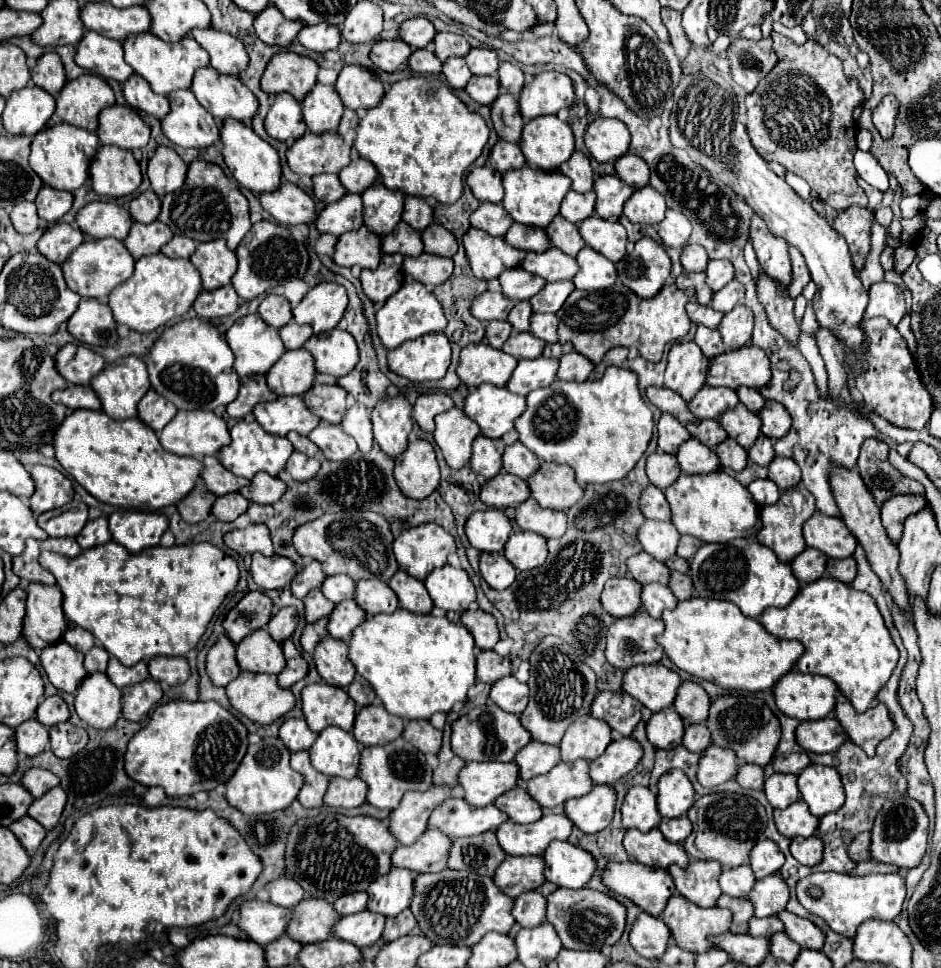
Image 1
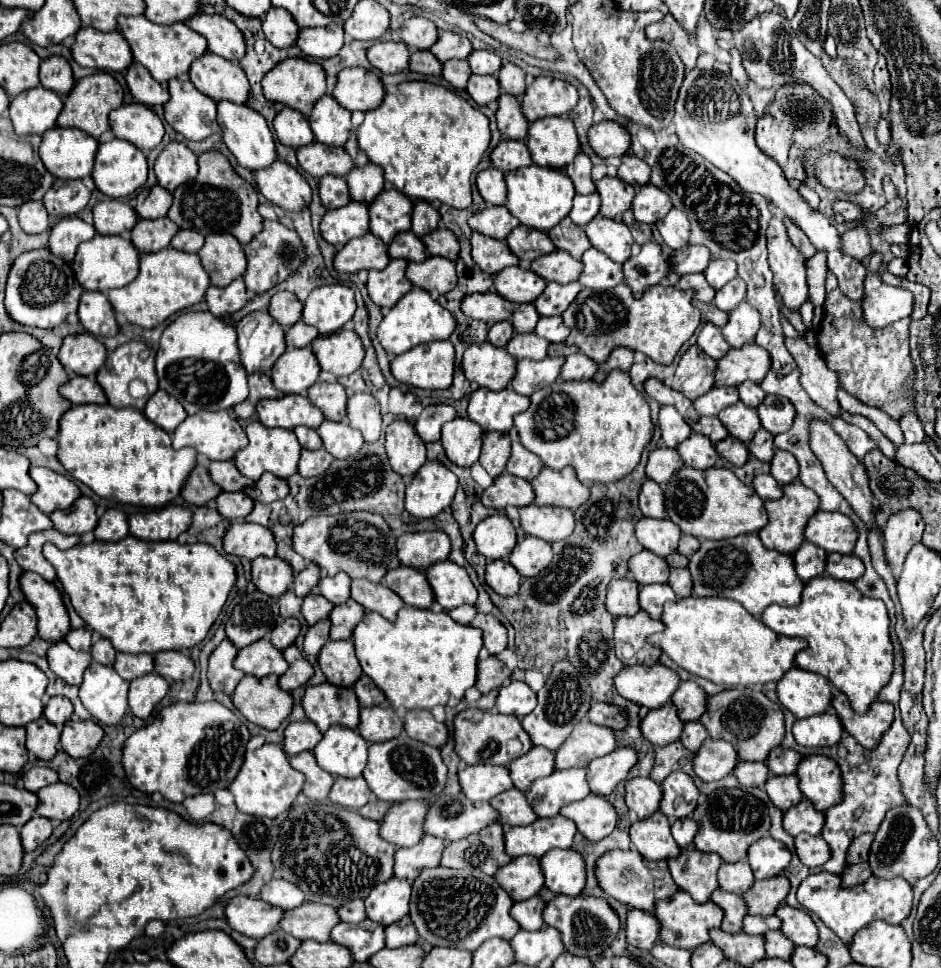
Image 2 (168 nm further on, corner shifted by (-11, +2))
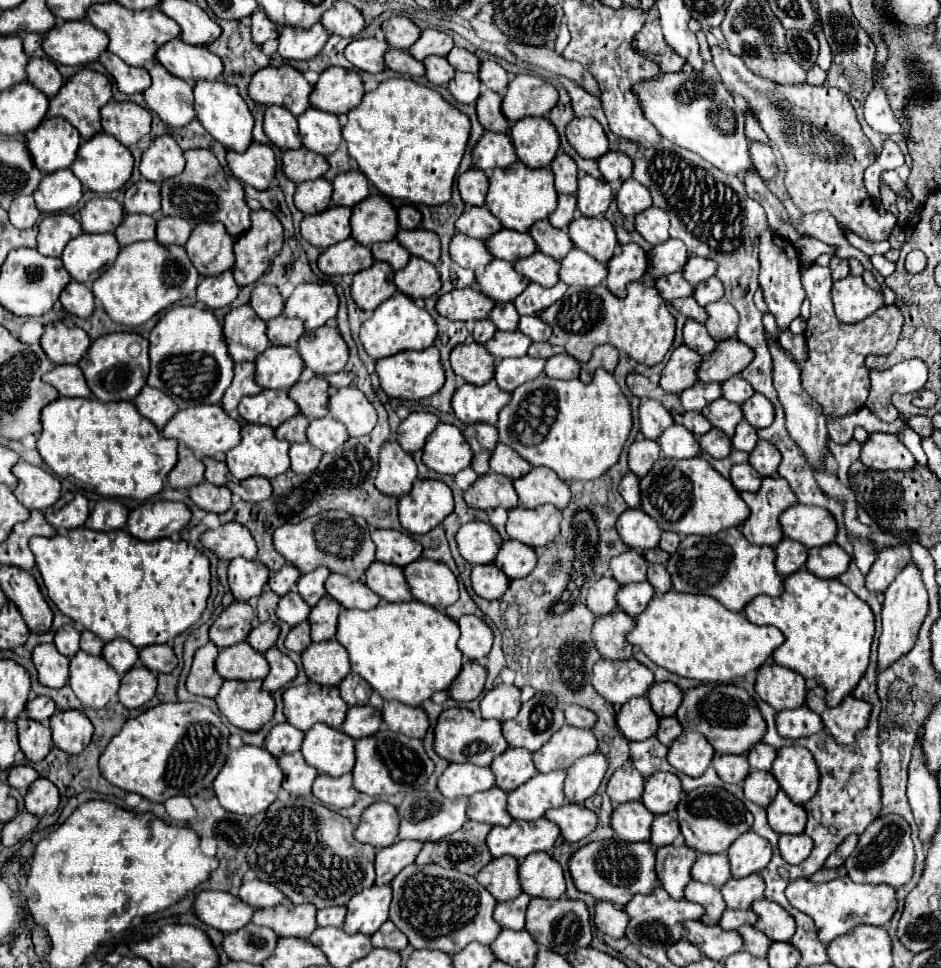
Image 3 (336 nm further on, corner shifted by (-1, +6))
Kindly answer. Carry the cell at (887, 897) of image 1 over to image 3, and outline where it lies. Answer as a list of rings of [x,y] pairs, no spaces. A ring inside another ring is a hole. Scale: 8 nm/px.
[[[796,878],[794,882],[788,882],[786,898],[792,902],[794,908],[808,914],[816,928],[818,938],[828,944],[834,938],[850,932],[858,924],[872,924],[872,926],[884,926],[896,912],[896,890],[882,884],[882,886],[870,886],[870,884],[856,884],[850,882],[850,878],[836,878],[830,882],[816,884],[808,878]]]

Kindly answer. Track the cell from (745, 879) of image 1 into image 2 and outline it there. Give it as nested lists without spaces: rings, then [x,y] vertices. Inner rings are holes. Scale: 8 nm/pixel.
[[[740,860],[734,864],[726,864],[722,862],[720,870],[718,870],[718,884],[722,890],[726,892],[734,892],[734,894],[744,894],[754,882],[752,870],[748,866],[748,862]]]

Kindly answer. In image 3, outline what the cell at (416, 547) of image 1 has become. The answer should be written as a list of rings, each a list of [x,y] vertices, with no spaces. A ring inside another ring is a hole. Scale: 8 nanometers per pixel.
[[[374,530],[372,542],[376,544],[376,560],[396,566],[406,566],[422,556],[422,544],[406,532]]]

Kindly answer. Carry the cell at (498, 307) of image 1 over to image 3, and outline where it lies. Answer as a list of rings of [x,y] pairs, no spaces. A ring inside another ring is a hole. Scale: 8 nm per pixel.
[[[462,288],[462,290],[452,290],[440,296],[436,310],[448,320],[468,322],[468,320],[488,318],[494,306],[496,304],[492,302],[492,298],[486,298],[486,294],[482,294],[480,290]]]

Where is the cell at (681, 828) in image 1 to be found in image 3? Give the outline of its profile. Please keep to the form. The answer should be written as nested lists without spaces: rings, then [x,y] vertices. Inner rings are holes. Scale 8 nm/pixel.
[[[662,814],[654,818],[652,824],[652,838],[650,842],[656,846],[666,846],[672,844],[672,840],[680,834],[680,826],[674,814]]]

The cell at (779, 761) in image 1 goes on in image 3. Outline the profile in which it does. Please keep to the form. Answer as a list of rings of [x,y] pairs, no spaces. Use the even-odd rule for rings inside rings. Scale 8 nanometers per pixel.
[[[756,744],[750,752],[748,752],[748,762],[752,770],[770,770],[774,758],[776,758],[776,748],[768,746],[768,744]]]

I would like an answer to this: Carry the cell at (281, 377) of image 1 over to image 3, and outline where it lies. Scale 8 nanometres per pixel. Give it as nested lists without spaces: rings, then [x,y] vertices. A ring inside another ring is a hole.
[[[272,346],[256,358],[256,382],[262,388],[292,388],[304,370],[304,362],[292,346]]]

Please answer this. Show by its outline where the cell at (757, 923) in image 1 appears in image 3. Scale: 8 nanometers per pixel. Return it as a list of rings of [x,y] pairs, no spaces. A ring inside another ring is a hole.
[[[724,910],[722,918],[720,918],[720,924],[726,924],[726,926],[720,926],[720,928],[738,930],[744,924],[754,926],[754,922],[756,922],[756,914],[752,910]]]

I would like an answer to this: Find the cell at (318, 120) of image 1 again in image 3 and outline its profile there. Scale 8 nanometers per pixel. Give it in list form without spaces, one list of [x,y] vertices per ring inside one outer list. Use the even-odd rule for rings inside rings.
[[[310,106],[298,118],[298,124],[300,124],[300,134],[302,134],[304,146],[318,154],[328,156],[342,142],[342,126],[340,126],[340,120],[336,114]]]

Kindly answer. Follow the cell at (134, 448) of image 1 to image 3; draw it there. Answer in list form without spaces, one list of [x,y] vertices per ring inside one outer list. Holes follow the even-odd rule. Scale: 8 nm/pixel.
[[[58,398],[42,410],[42,434],[38,436],[38,452],[48,468],[62,476],[72,478],[74,484],[90,488],[108,498],[132,498],[148,500],[156,496],[166,482],[166,474],[174,468],[178,442],[160,436],[156,426],[144,418],[134,402],[110,402],[104,404],[96,398]]]

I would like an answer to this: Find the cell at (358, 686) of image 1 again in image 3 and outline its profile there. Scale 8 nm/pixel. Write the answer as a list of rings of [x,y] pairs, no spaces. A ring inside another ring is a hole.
[[[350,672],[350,674],[342,680],[342,684],[338,686],[338,688],[340,688],[340,694],[342,694],[342,698],[344,698],[344,702],[346,702],[348,706],[354,706],[354,704],[358,702],[356,696],[354,696],[354,688],[358,686],[358,682],[360,682],[360,676],[354,674],[354,672]]]

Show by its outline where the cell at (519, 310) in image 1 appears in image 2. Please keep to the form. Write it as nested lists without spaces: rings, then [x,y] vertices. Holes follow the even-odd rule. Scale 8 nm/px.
[[[520,304],[516,306],[516,310],[512,312],[512,326],[514,332],[518,334],[526,334],[526,332],[534,332],[536,322],[538,322],[538,312],[532,304]]]

